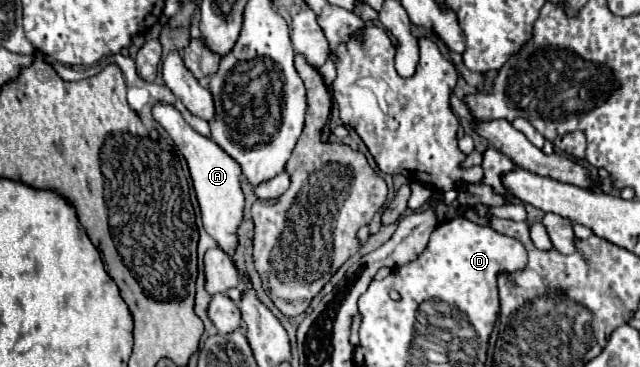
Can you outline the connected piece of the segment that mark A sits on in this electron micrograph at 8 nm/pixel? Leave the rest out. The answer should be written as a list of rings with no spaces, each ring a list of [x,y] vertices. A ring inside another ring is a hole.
[[[154,105],[152,115],[168,131],[175,147],[188,163],[194,191],[196,191],[200,211],[202,211],[202,225],[206,233],[212,239],[216,239],[222,251],[226,251],[228,255],[234,255],[238,249],[238,227],[242,225],[242,213],[244,213],[244,193],[240,187],[240,175],[242,175],[240,165],[226,151],[222,151],[212,139],[196,133],[182,119],[180,111],[176,111],[172,105]]]

